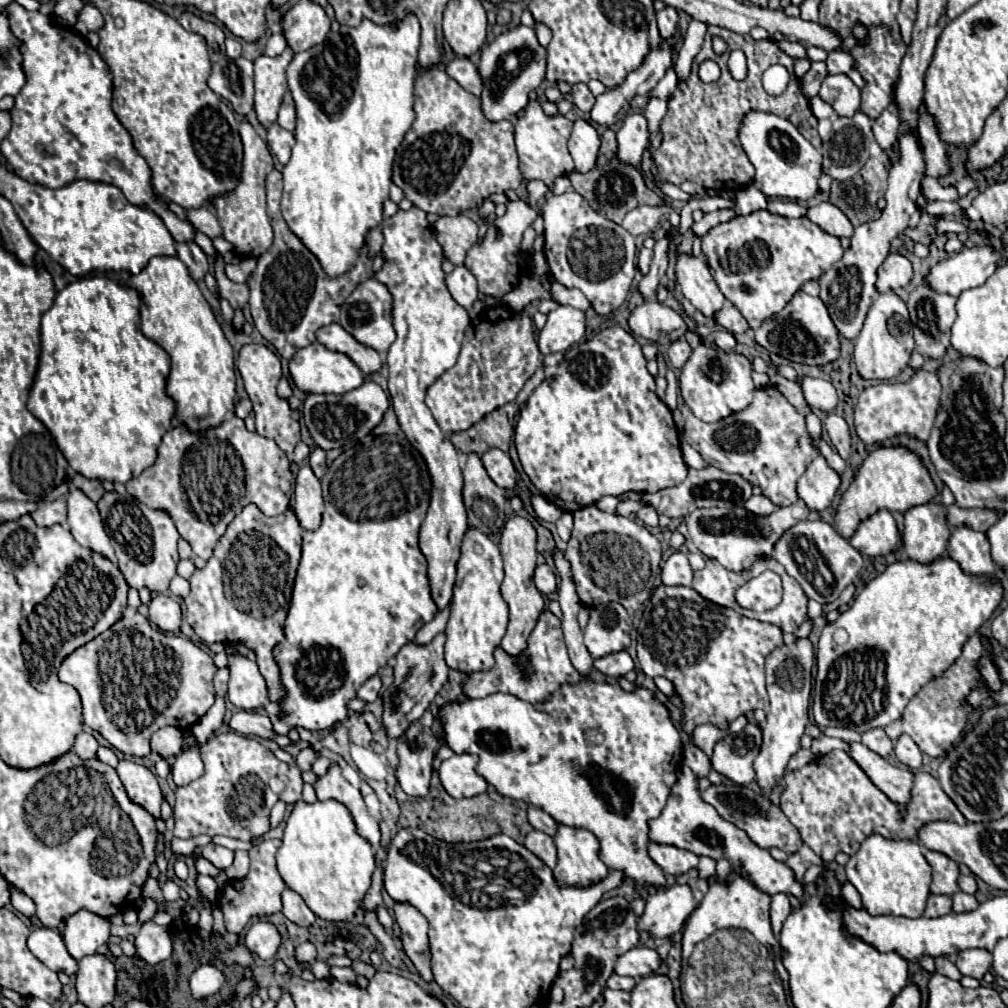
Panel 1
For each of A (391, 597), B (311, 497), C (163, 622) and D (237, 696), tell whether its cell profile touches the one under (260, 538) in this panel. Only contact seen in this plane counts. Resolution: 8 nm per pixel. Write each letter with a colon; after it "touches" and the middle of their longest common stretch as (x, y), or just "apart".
A: touches (284, 622)
B: touches (297, 518)
C: touches (183, 611)
D: touches (264, 680)

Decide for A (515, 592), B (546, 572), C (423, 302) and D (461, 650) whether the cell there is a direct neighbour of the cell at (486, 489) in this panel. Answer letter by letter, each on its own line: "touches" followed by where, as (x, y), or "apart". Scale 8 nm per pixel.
A: touches (503, 526)
B: apart
C: touches (462, 494)
D: touches (478, 529)

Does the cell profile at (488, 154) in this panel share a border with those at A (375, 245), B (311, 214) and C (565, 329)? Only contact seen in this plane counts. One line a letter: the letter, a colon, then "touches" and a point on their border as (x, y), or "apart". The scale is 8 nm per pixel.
A: apart
B: touches (409, 127)
C: apart

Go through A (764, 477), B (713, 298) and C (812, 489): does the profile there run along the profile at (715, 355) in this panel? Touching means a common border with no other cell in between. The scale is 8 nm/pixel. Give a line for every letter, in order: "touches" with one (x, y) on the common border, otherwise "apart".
A: touches (723, 417)
B: apart
C: apart

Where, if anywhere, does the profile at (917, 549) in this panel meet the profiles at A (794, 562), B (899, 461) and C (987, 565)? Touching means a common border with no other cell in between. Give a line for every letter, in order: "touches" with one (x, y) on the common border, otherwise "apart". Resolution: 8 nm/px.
A: apart
B: touches (917, 505)
C: touches (948, 540)

